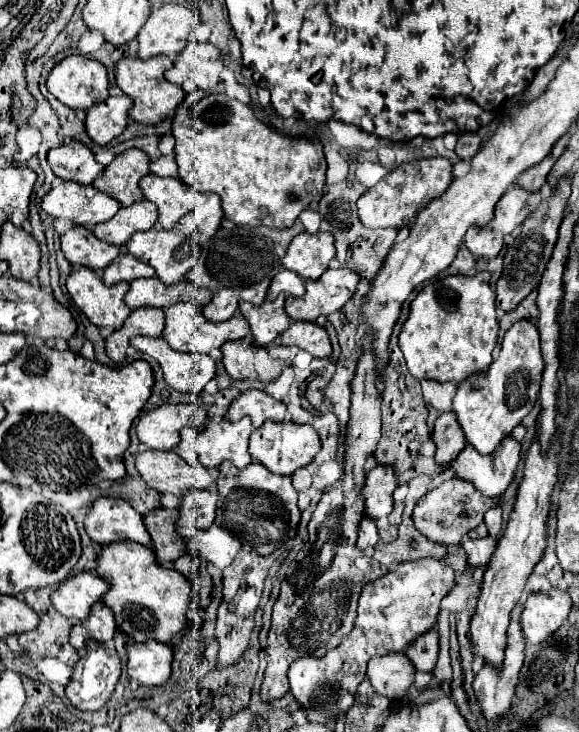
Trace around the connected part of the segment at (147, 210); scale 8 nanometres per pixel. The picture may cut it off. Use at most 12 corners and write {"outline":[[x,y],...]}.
{"outline":[[148,200],[120,208],[98,224],[94,236],[124,246],[134,232],[154,228],[156,206]]}

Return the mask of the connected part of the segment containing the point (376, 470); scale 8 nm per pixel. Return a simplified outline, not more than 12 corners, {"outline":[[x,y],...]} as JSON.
{"outline":[[392,466],[366,474],[364,498],[370,516],[392,512],[398,474]]}

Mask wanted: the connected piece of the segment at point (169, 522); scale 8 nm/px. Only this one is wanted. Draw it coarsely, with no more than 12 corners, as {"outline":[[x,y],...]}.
{"outline":[[156,508],[144,516],[158,564],[186,554],[174,528],[178,510]]}

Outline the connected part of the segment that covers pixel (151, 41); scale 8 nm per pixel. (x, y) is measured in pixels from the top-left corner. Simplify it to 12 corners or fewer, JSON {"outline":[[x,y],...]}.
{"outline":[[182,4],[154,8],[136,36],[138,58],[186,48],[196,16]]}

